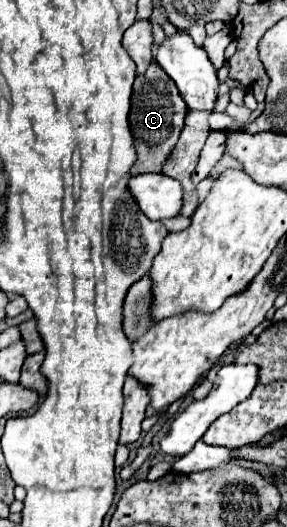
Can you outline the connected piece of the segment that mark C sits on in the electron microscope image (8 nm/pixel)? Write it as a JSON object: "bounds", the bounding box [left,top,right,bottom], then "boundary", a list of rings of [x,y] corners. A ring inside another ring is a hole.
{"bounds":[131,63,187,175],"boundary":[[[151,63],[149,69],[143,75],[135,77],[133,95],[131,95],[131,131],[135,137],[135,149],[137,149],[137,163],[131,169],[133,175],[139,173],[161,173],[167,157],[171,155],[175,143],[179,141],[181,129],[185,125],[187,105],[183,103],[175,83],[171,83],[171,77],[157,65]]]}

